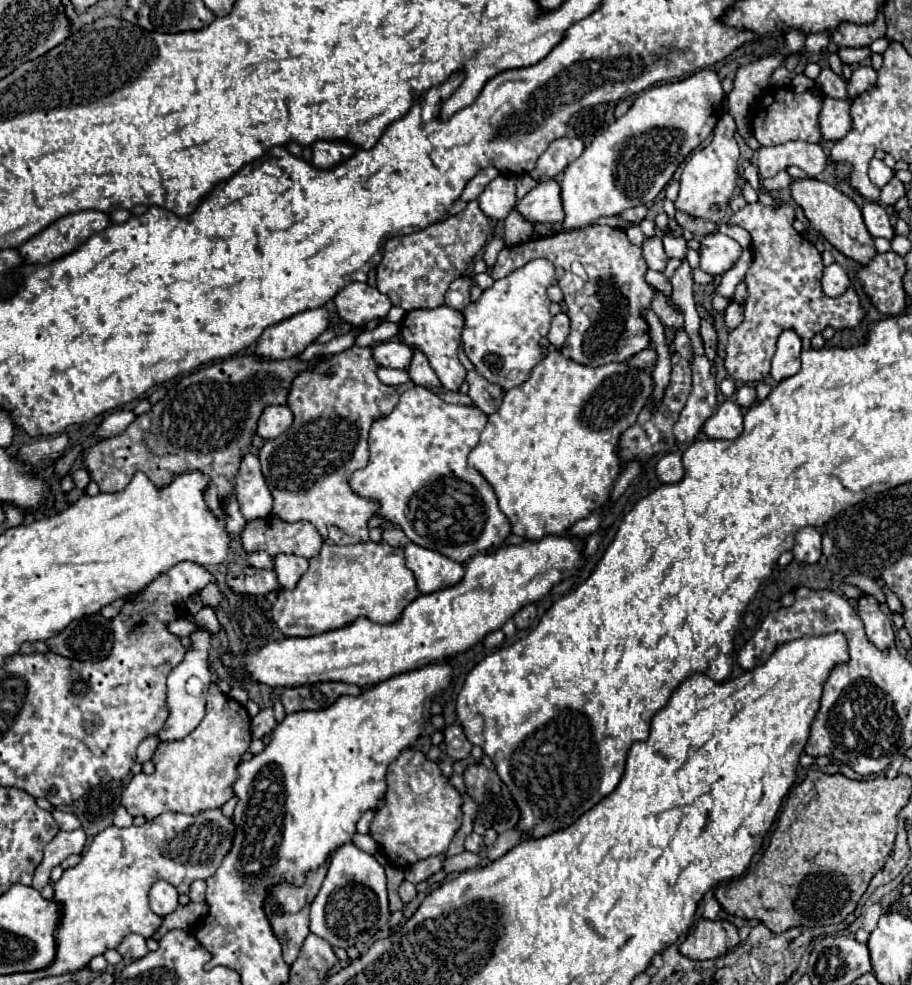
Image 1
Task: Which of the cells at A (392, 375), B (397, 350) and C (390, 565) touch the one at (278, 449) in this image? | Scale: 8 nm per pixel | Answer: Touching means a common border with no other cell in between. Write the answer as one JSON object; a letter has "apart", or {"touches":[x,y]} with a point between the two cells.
{"A":{"touches":[381,381]},"B":{"touches":[374,358]},"C":{"touches":[346,544]}}

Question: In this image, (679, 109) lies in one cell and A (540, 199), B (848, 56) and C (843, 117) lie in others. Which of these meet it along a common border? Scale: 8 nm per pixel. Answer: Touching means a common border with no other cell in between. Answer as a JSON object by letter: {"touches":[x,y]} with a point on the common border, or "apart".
{"A":{"touches":[561,199]},"B":"apart","C":"apart"}

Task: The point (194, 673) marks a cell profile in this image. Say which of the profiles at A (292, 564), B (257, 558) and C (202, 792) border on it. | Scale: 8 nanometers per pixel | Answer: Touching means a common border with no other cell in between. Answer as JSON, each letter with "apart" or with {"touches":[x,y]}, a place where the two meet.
{"A":"apart","B":"apart","C":{"touches":[199,721]}}

